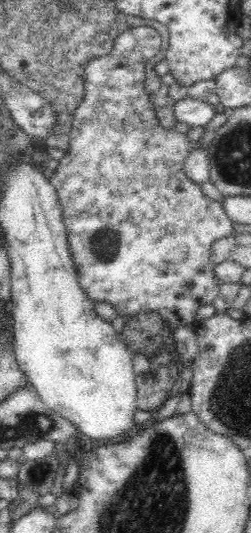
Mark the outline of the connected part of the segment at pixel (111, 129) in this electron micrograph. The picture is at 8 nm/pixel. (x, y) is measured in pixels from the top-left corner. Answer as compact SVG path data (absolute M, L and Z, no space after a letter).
M134 27L121 32L112 45L112 50L104 56L95 58L88 63L84 73L84 100L80 101L80 106L76 108L74 120L72 120L72 132L70 132L70 148L64 157L59 161L53 176L49 182L56 190L56 200L60 203L62 211L62 222L66 227L69 250L76 269L76 278L88 297L94 300L104 300L110 302L116 309L118 315L122 314L126 318L138 312L154 311L160 314L165 320L165 324L171 328L194 325L194 314L200 306L211 304L219 295L218 286L214 278L213 268L215 263L210 259L210 249L214 242L231 238L234 233L232 230L232 220L226 214L223 203L210 200L202 193L202 188L198 184L189 180L184 173L183 167L186 157L194 150L202 150L203 146L198 137L191 139L187 135L176 132L175 129L166 129L158 125L154 114L154 108L146 92L144 91L144 64L152 56L158 54L160 50L160 35L152 27Z

